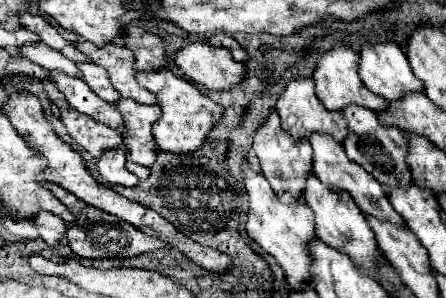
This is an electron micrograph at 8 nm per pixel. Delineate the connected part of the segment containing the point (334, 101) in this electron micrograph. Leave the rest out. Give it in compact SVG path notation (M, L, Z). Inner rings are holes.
M337 44L331 50L321 54L321 58L319 58L317 66L315 66L315 72L313 72L315 92L317 92L319 100L323 100L325 108L331 108L331 110L341 110L347 104L359 104L359 106L367 106L371 110L387 108L387 100L383 96L379 96L379 94L373 94L359 80L359 74L357 74L357 68L355 68L355 60L357 60L357 52L353 48L345 48L341 44Z

